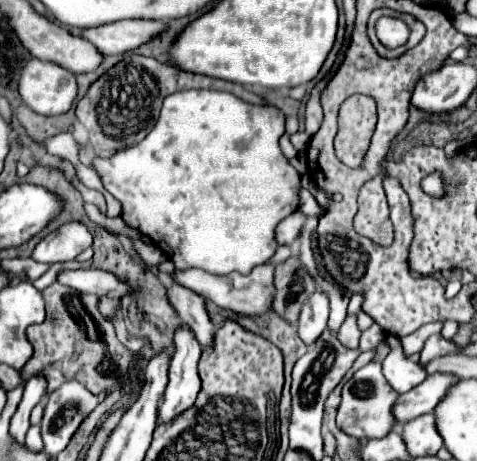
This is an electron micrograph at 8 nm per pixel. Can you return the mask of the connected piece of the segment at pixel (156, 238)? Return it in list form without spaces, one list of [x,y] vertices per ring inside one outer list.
[[[186,90],[186,92],[174,92],[164,98],[160,118],[156,126],[150,130],[150,134],[136,146],[122,150],[110,158],[96,158],[94,168],[102,178],[104,188],[122,204],[122,220],[140,230],[142,234],[152,238],[152,244],[156,244],[178,270],[186,268],[200,268],[210,274],[230,274],[240,272],[248,274],[254,266],[264,264],[278,248],[274,240],[274,228],[280,220],[290,216],[298,208],[298,188],[300,188],[300,174],[288,164],[286,156],[282,154],[278,146],[278,138],[284,134],[284,114],[276,106],[254,106],[246,104],[244,100],[236,98],[230,92],[216,92],[216,90]]]

